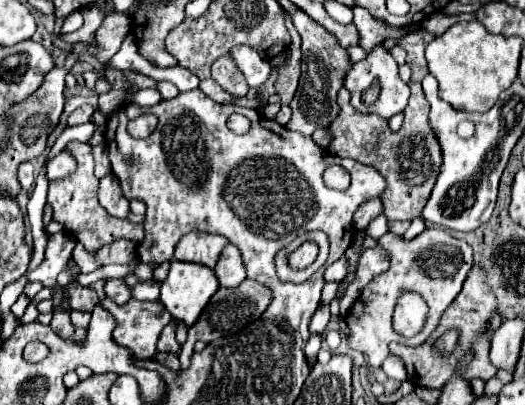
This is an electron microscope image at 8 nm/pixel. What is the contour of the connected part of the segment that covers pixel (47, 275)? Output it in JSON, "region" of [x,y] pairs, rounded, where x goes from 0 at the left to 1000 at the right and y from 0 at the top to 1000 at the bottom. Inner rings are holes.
{"region":[[[91,580],[91,605],[88,605],[88,625],[84,625],[84,644],[72,654],[72,664],[53,669],[50,689],[61,694],[76,694],[84,709],[105,714],[99,736],[103,763],[110,765],[122,748],[124,716],[107,699],[110,674],[126,659],[126,649],[137,640],[137,615],[141,615],[141,590],[133,580]]]}

